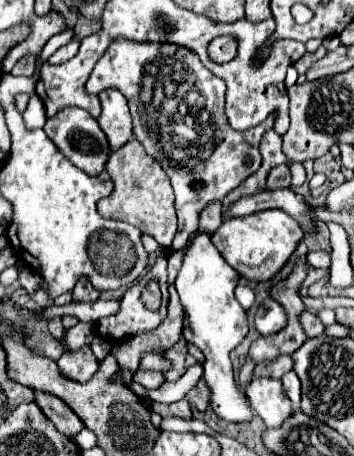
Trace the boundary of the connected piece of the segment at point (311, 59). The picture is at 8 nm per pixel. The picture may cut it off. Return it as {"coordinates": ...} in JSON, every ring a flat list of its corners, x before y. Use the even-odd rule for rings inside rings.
{"coordinates":[[320,45,317,52,306,52,305,55,303,55,303,57,301,57,301,59,299,59,297,63,295,63,295,69,297,69,299,73,305,73,305,71,307,71,307,69,309,69,309,67,311,67,311,65,313,65,313,63,317,61,317,59,320,59,320,57,324,57,325,54,326,49,323,45]]}

